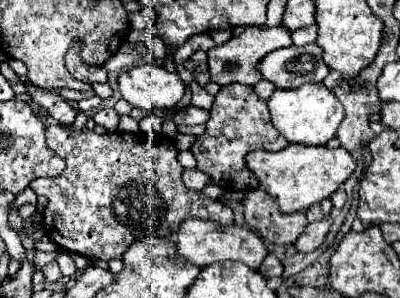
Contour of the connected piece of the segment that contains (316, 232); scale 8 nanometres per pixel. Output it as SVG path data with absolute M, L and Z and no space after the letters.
M330 217L320 219L320 221L314 221L314 223L308 223L306 229L304 229L304 233L296 241L296 249L300 253L308 253L308 251L318 249L324 243L324 237L326 237L330 225L332 225L332 219Z

